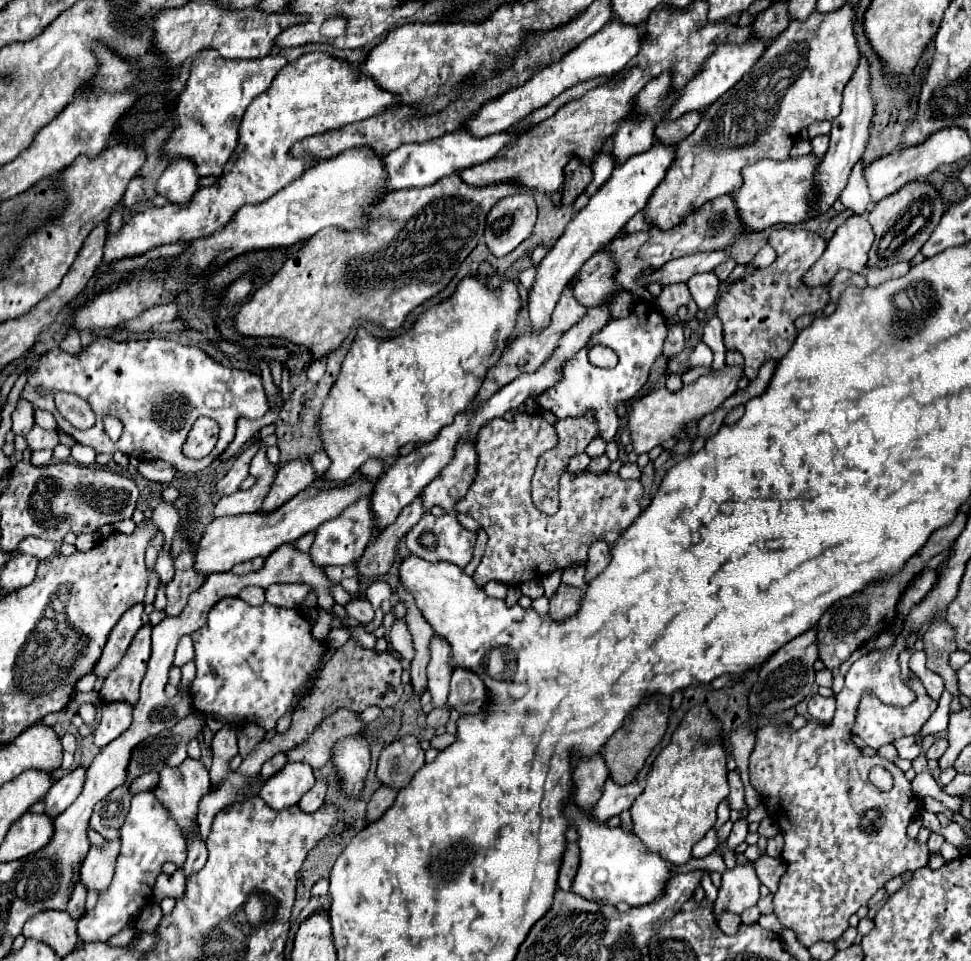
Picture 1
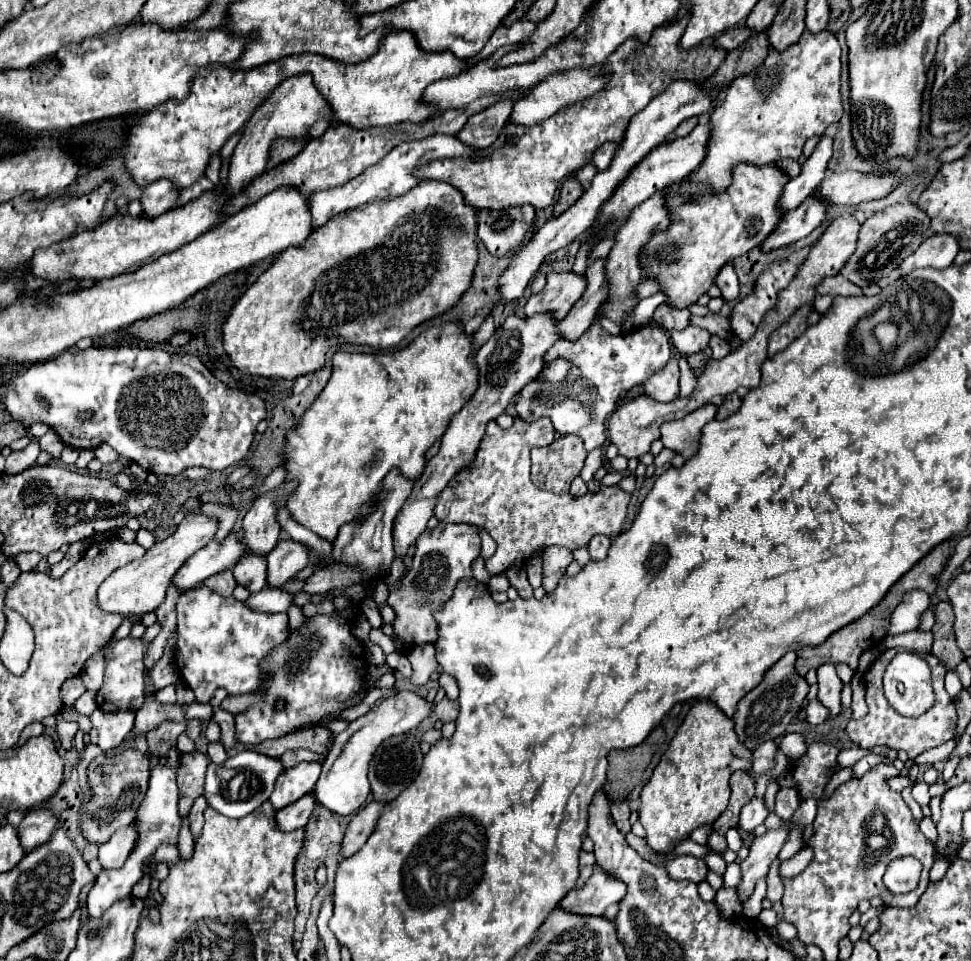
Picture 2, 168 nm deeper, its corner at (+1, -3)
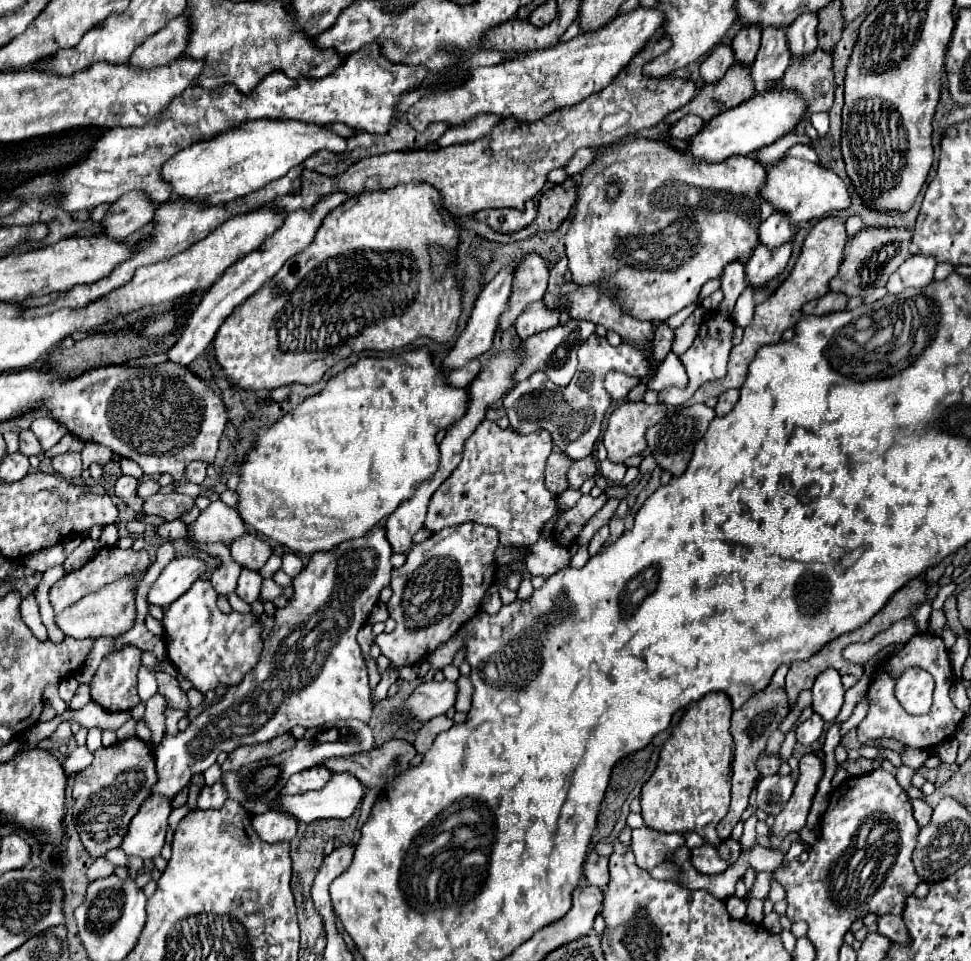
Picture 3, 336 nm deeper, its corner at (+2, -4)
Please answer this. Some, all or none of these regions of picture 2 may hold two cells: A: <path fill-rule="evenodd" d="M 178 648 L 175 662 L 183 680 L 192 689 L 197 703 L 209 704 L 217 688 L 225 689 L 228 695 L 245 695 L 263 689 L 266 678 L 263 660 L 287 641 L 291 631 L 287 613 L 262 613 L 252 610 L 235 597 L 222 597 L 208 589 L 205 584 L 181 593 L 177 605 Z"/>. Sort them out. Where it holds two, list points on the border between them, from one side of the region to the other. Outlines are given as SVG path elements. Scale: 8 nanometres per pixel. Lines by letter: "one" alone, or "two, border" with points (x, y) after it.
A: one

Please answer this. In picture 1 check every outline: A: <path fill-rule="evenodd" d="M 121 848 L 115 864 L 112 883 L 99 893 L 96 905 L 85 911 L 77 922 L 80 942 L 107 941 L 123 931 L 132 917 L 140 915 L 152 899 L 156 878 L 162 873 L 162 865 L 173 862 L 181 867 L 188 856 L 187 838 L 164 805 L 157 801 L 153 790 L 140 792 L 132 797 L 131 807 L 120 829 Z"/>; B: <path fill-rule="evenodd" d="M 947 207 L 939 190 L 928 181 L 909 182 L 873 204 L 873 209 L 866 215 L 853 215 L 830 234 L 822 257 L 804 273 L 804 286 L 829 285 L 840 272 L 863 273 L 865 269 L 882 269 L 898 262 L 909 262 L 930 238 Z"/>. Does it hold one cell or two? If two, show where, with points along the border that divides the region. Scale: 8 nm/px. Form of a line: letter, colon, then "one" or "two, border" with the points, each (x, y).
A: one
B: two, border (866, 215), (866, 219), (874, 234), (867, 252), (866, 268)

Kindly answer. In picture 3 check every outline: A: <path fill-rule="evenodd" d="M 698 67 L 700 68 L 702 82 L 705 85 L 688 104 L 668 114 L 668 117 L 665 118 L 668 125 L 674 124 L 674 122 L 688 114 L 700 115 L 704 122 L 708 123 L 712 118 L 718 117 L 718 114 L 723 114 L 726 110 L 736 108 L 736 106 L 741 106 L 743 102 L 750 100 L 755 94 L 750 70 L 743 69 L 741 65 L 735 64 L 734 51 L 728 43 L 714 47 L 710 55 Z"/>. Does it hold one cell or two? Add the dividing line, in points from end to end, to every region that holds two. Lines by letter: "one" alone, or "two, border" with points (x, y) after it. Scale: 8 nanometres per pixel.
A: two, border (734, 63), (719, 81), (715, 84), (705, 85)

